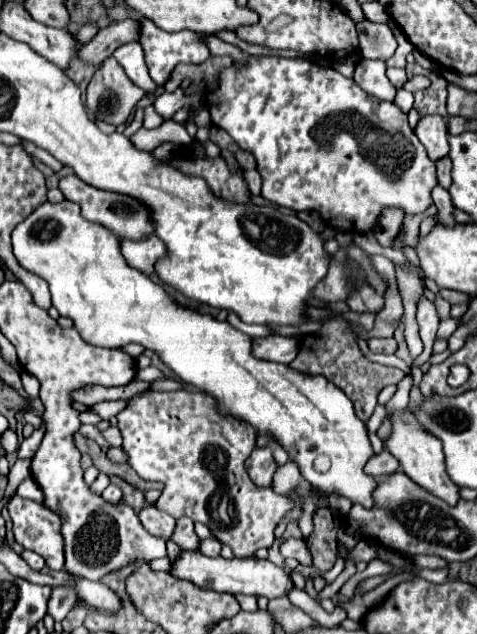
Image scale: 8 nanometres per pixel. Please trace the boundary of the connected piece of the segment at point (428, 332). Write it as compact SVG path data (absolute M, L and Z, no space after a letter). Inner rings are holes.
M425 296L419 300L419 306L417 306L417 324L419 324L419 334L423 340L423 352L419 358L415 358L413 364L423 364L423 362L427 362L427 358L433 352L433 340L435 340L435 334L439 328L437 310Z

